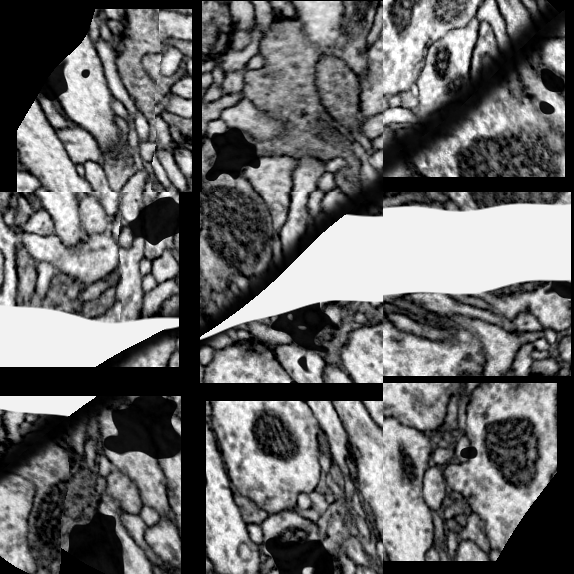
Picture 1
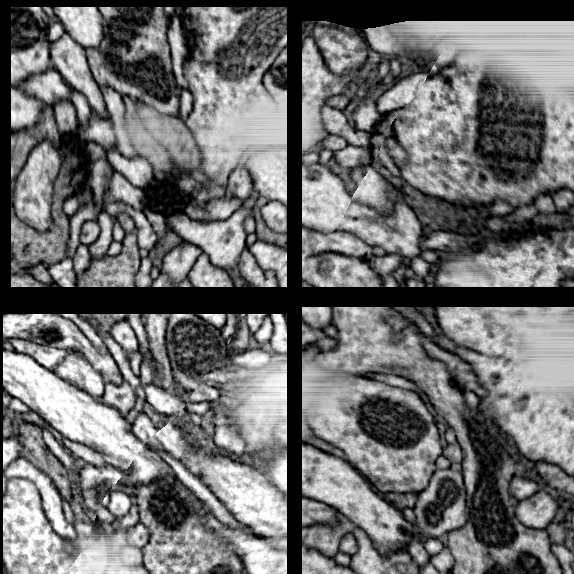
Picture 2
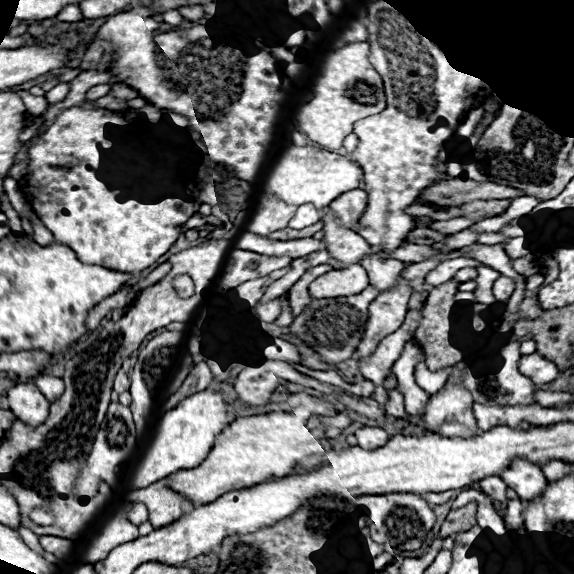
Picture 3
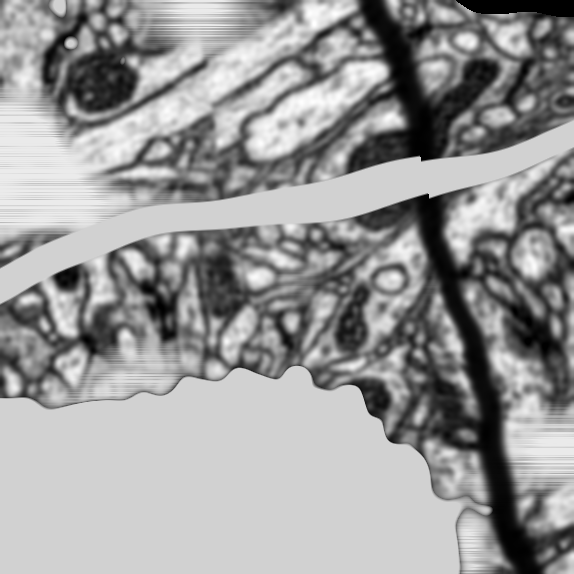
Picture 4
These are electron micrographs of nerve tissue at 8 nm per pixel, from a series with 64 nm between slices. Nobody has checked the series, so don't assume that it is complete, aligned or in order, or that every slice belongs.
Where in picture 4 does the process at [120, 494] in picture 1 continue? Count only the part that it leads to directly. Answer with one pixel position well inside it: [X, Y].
[328, 52]

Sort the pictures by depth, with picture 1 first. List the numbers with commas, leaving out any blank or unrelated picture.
1, 2, 3, 4

